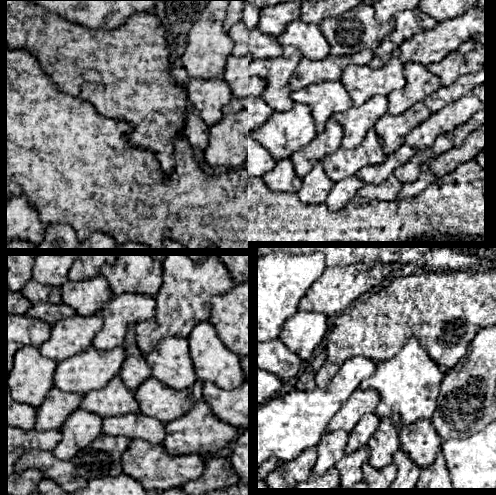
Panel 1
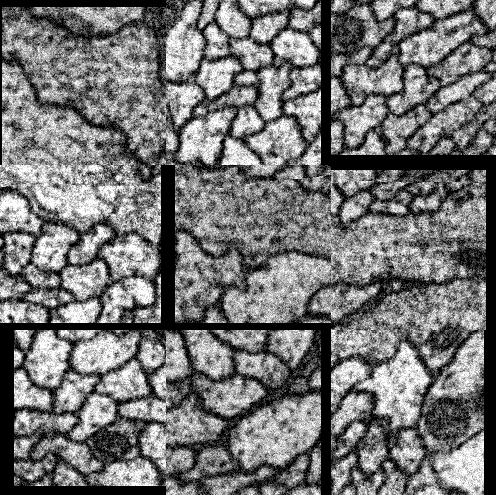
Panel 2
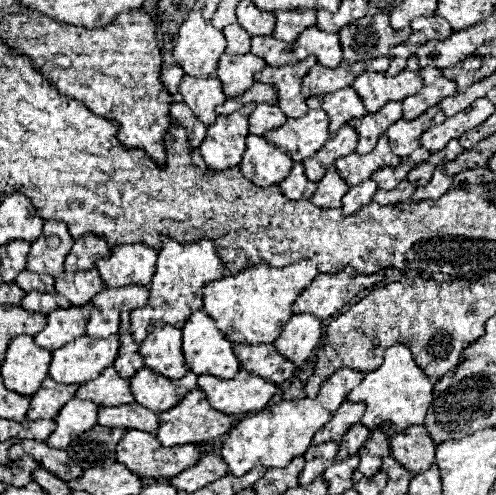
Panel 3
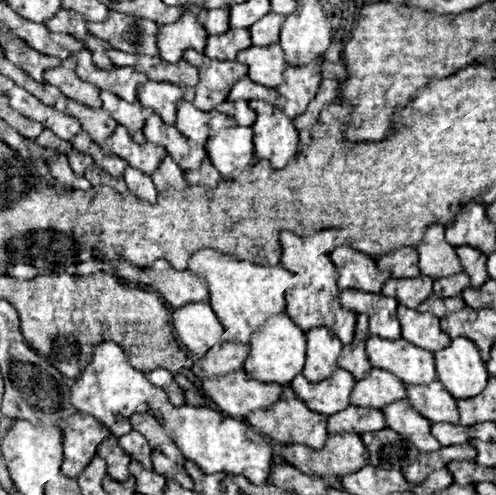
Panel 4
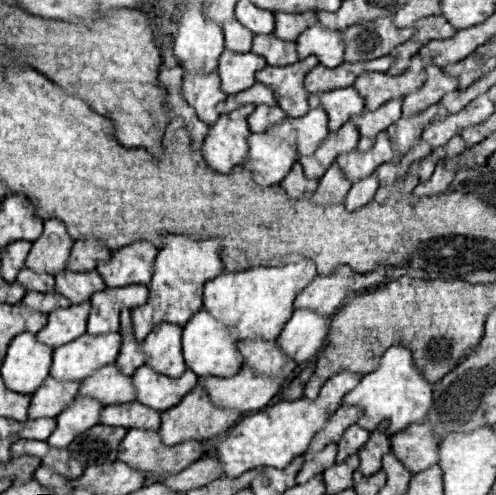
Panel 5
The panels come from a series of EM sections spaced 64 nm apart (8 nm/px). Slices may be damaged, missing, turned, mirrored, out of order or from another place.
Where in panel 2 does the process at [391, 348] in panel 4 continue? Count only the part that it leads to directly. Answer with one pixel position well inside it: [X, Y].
[109, 352]

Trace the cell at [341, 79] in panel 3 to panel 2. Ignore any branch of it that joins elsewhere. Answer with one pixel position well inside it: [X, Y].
[304, 80]

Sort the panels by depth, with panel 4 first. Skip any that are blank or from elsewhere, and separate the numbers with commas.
4, 5, 3, 1, 2

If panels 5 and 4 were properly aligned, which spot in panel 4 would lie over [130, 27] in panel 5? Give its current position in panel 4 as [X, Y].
[373, 21]

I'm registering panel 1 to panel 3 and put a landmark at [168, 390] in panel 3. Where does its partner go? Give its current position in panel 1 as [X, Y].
[175, 398]

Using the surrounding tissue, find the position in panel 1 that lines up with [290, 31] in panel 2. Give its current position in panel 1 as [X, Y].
[298, 23]

